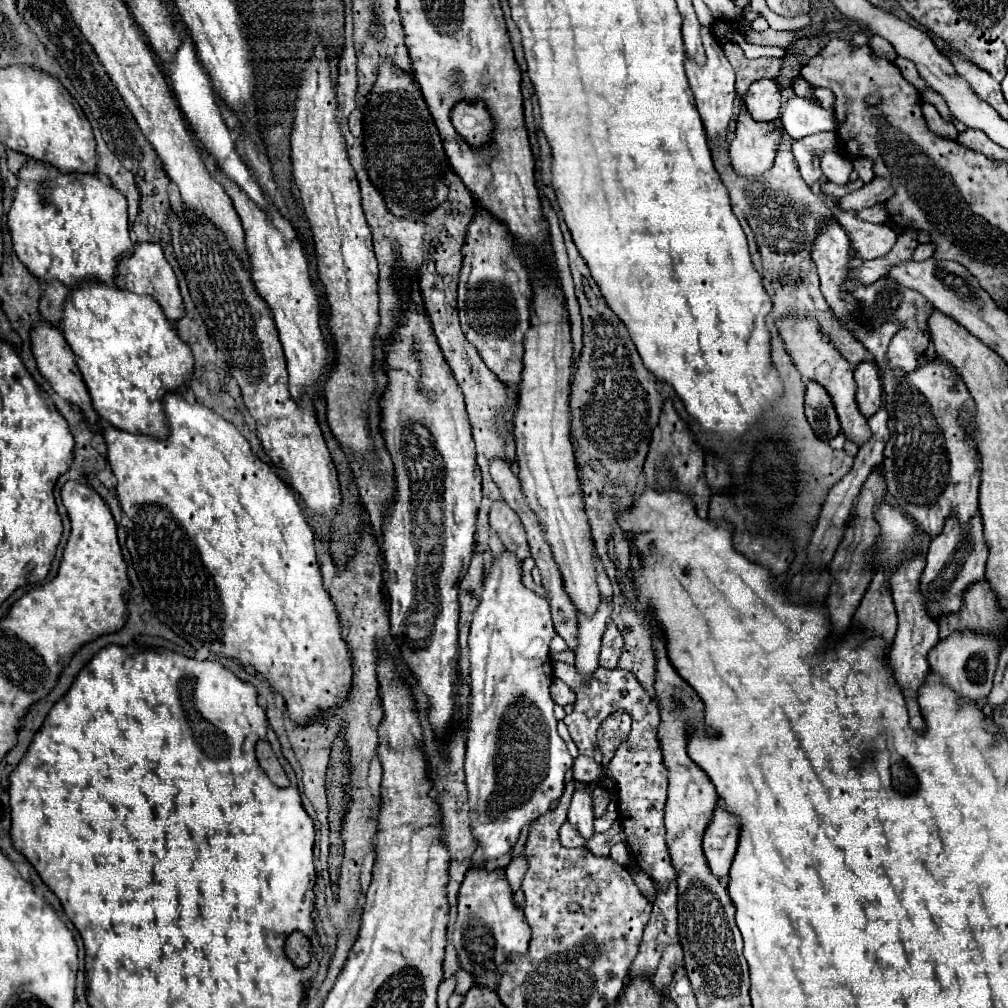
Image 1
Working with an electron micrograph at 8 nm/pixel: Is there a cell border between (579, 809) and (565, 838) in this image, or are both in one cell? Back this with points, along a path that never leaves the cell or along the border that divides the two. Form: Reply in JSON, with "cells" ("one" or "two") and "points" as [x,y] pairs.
{"cells":"two","points":[[567,823],[572,824],[572,826],[577,831],[580,831],[581,837],[585,839],[586,842]]}

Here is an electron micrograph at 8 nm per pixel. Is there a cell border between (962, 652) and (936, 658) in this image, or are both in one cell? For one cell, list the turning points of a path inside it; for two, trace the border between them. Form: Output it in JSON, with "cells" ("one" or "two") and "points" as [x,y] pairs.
{"cells":"one","points":[[949,650]]}

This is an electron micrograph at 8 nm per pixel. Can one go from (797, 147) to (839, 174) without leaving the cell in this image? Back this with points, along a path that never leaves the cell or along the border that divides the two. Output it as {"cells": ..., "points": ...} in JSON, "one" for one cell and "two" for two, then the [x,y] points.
{"cells":"two","points":[[823,174],[820,164],[821,157],[826,152],[837,152],[838,150]]}

